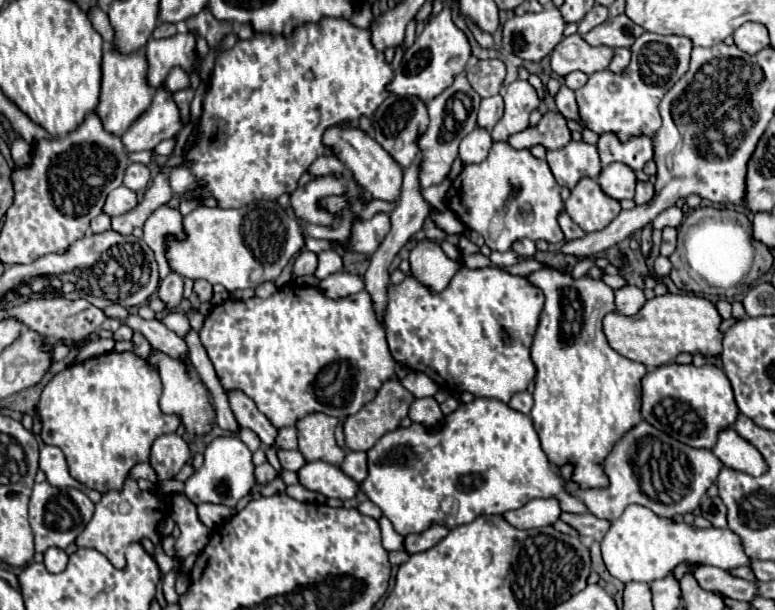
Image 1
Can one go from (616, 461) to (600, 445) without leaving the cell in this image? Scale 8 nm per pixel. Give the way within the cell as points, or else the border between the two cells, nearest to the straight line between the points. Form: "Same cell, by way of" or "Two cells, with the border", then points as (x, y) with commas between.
Two cells, with the border (605, 487), (608, 486), (608, 478), (603, 470), (604, 459), (610, 454), (616, 441), (619, 441), (620, 437), (627, 433)

